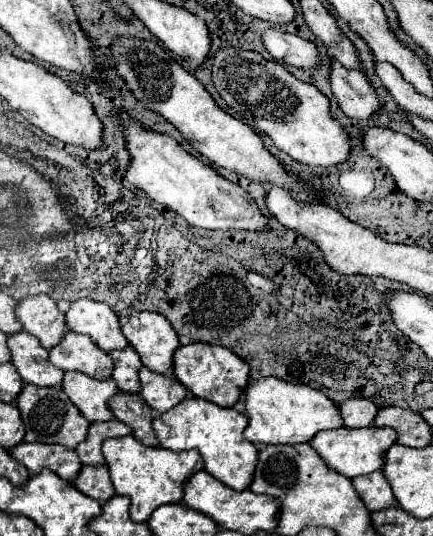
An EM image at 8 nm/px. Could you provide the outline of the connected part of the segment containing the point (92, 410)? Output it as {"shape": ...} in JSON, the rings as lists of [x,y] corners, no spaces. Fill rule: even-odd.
{"shape":[[[65,372],[63,390],[89,422],[113,418],[109,400],[119,392],[115,380],[95,380],[81,372]]]}

